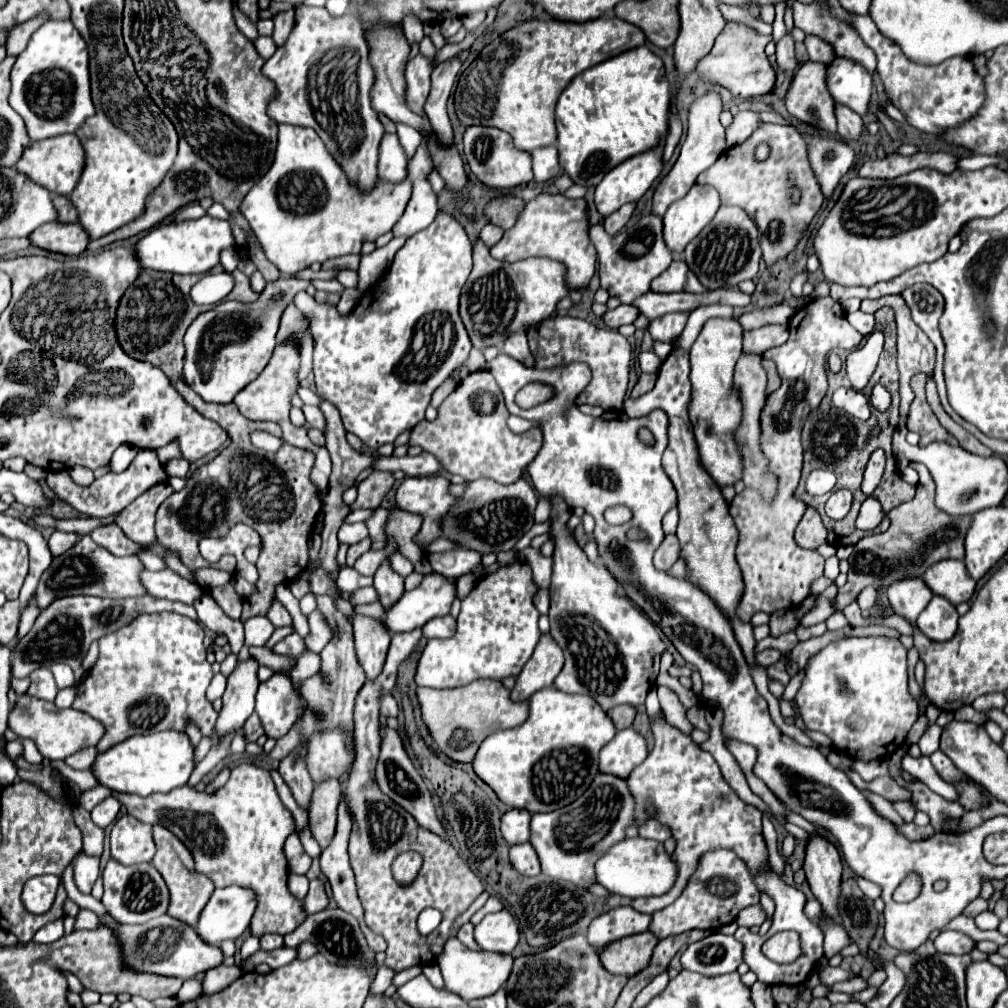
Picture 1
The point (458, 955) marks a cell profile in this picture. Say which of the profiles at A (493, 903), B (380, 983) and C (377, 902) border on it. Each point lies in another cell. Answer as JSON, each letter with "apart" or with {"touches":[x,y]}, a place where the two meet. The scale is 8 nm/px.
{"A":"apart","B":"apart","C":{"touches":[444,947]}}

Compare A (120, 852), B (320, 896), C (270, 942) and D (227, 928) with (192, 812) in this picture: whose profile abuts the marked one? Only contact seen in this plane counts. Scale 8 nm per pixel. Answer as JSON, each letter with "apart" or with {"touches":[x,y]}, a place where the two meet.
{"A":{"touches":[139,819]},"B":{"touches":[303,908]},"C":{"touches":[271,932]},"D":{"touches":[247,887]}}

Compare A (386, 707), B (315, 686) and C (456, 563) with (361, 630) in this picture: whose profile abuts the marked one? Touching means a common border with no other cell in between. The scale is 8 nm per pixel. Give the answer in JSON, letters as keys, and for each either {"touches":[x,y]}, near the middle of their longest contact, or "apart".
{"A":"apart","B":{"touches":[355,654]},"C":"apart"}

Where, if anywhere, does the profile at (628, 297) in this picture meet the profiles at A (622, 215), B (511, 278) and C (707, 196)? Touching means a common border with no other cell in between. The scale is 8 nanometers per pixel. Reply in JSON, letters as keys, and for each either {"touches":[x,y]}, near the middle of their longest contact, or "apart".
{"A":{"touches":[608,233]},"B":"apart","C":{"touches":[663,238]}}

